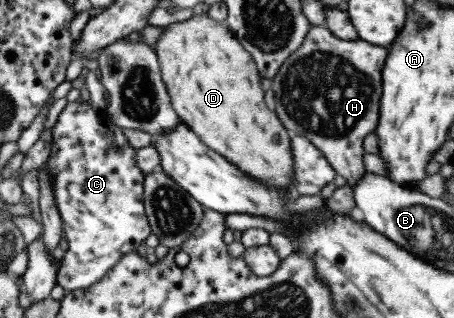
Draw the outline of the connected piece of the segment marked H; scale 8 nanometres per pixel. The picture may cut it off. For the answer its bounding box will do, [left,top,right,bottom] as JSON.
[272,25,388,186]

